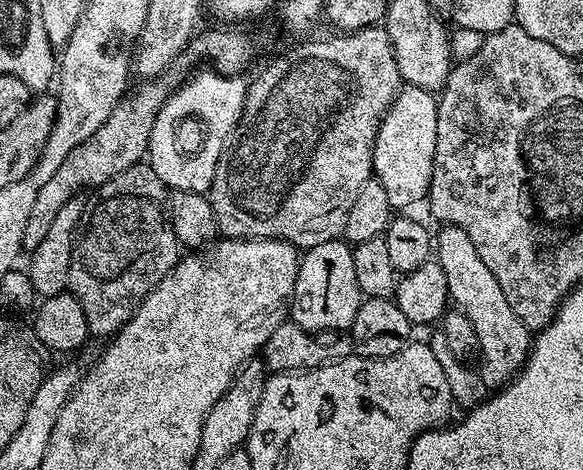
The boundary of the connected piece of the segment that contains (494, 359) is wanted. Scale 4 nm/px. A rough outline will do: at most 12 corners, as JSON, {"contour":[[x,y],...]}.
{"contour":[[445,224],[434,257],[478,334],[489,391],[524,368],[533,334],[470,235]]}

